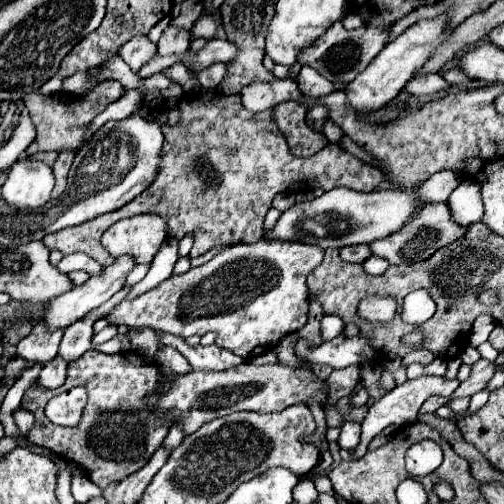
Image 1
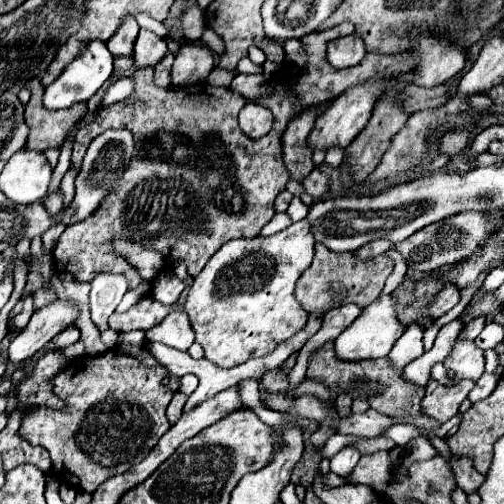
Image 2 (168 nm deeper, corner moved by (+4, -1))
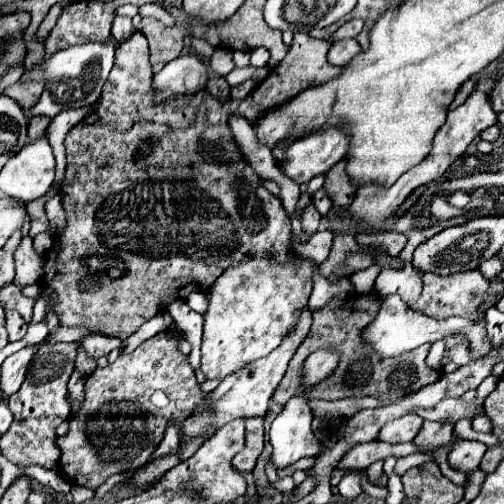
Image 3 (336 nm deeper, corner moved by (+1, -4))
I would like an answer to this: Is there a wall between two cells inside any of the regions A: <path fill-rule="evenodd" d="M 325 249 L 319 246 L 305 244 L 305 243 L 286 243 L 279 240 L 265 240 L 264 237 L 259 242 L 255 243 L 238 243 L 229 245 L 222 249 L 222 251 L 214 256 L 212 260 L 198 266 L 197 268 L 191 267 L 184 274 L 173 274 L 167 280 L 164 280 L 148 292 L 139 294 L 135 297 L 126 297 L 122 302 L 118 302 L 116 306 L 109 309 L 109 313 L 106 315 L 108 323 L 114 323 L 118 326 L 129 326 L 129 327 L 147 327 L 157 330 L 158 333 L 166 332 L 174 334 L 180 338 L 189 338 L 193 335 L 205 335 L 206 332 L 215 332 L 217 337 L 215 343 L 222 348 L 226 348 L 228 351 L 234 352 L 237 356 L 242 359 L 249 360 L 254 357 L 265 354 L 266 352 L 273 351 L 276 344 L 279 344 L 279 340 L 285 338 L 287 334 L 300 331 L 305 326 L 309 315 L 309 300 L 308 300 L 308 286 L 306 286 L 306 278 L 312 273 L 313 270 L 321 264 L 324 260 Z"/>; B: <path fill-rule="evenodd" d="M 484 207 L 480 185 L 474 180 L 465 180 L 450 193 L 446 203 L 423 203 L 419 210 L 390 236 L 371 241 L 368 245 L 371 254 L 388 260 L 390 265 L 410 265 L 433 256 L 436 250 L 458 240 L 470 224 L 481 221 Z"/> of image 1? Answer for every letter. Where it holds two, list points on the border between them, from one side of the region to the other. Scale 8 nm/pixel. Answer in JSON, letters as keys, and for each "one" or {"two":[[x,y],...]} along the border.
{"A":"one","B":{"two":[[445,203],[450,215],[465,227]]}}

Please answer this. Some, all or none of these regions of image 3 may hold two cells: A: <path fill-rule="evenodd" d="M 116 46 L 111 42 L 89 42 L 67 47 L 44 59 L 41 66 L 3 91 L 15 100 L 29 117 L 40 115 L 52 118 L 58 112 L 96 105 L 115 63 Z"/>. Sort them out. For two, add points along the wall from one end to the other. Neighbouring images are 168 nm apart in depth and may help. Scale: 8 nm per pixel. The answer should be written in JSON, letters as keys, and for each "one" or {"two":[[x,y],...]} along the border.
{"A":{"two":[[41,66],[45,81],[44,88],[27,113]]}}

